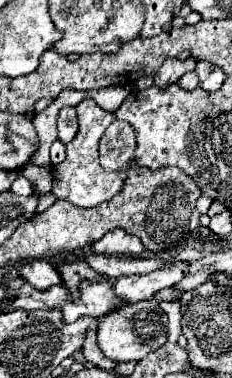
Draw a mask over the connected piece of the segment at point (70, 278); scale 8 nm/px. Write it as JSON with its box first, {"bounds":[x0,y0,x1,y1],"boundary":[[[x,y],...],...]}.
{"bounds":[58,261,106,299],"boundary":[[[86,261],[62,263],[62,265],[58,265],[58,271],[60,271],[62,279],[66,281],[66,287],[68,287],[72,299],[78,299],[78,289],[80,289],[82,281],[106,281],[106,275],[94,273],[94,269],[90,269],[86,265]]]}

